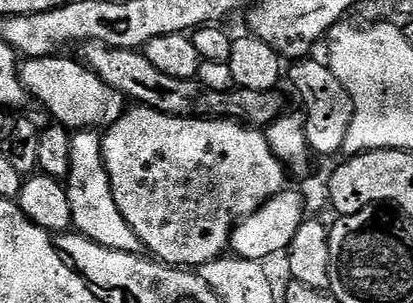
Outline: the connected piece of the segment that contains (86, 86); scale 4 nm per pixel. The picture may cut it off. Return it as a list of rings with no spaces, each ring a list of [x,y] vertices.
[[[65,56],[48,58],[25,58],[20,63],[21,82],[24,84],[30,99],[38,98],[49,109],[54,123],[60,124],[70,131],[76,132],[96,127],[97,121],[105,114],[105,101],[109,98],[109,90],[105,82],[93,70],[72,62]]]

